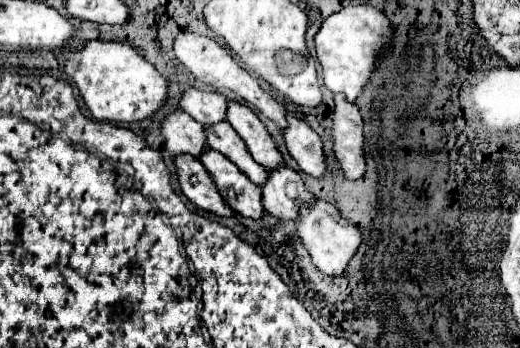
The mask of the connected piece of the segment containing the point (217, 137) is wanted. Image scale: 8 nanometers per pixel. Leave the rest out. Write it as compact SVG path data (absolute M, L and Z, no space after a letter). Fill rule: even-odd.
M218 123L216 127L206 127L206 133L208 133L210 147L214 151L222 153L224 157L228 157L252 183L256 183L260 187L266 183L268 171L252 159L250 151L244 147L244 141L232 129L232 125Z

